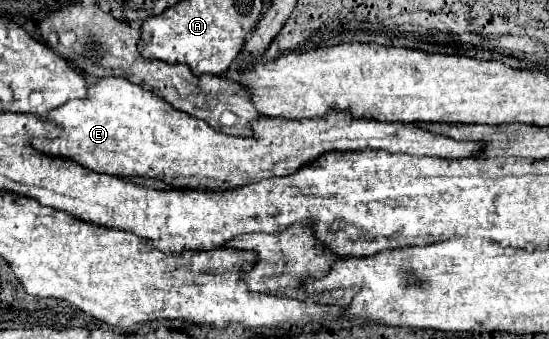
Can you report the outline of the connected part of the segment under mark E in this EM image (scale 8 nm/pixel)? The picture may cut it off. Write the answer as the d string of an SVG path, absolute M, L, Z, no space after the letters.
M99 78L87 88L87 96L81 100L71 100L49 114L43 120L61 126L61 134L57 138L33 138L31 146L49 156L61 156L65 160L75 160L77 164L115 176L147 176L159 178L173 188L221 188L233 190L239 186L255 184L265 178L287 176L299 170L303 164L311 164L315 156L331 150L367 150L381 148L387 152L403 152L417 156L439 156L439 158L465 158L479 152L479 142L469 140L451 140L447 136L431 134L415 124L403 122L377 122L377 120L357 120L349 112L331 112L323 118L311 120L283 120L283 118L259 118L253 122L253 136L237 138L223 132L217 132L207 122L191 118L171 104L159 100L159 96L131 84L127 78Z

